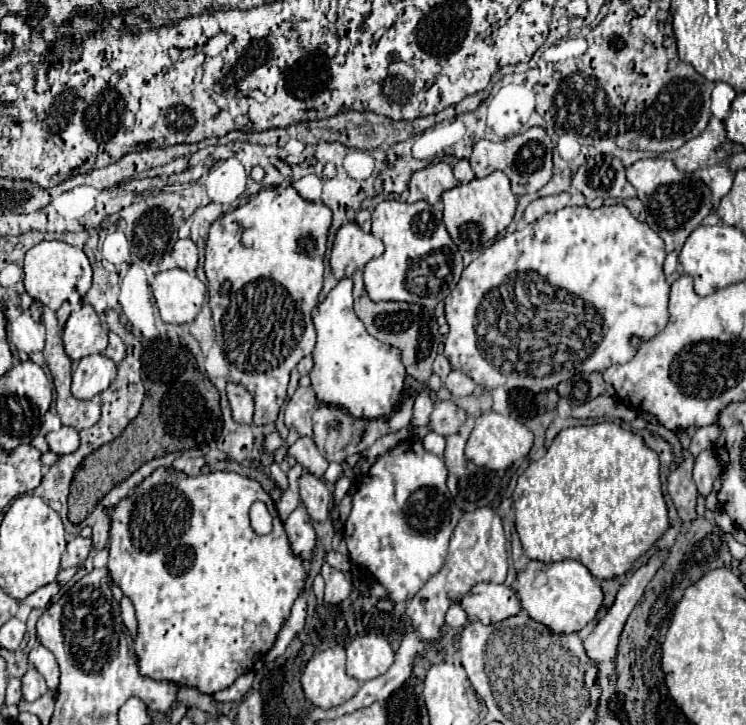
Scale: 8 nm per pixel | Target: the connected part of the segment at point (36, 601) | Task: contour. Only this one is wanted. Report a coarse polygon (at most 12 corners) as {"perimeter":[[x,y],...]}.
{"perimeter":[[56,583],[34,591],[22,603],[46,609],[58,593]]}

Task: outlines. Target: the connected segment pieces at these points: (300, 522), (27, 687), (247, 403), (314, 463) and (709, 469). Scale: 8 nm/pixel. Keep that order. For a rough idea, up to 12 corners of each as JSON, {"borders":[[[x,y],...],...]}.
{"borders":[[[294,509],[284,529],[294,555],[310,561],[316,533],[306,509]],[[30,665],[22,677],[22,693],[28,703],[42,697],[44,677]],[[228,383],[236,423],[252,423],[252,395],[242,385]],[[300,437],[288,455],[322,477],[328,461],[310,437]],[[712,449],[702,451],[694,463],[694,483],[708,497],[720,461]]]}

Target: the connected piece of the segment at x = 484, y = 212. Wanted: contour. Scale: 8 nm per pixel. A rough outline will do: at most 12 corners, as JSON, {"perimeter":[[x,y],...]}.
{"perimeter":[[494,171],[442,195],[460,251],[492,245],[512,223],[516,195]]}

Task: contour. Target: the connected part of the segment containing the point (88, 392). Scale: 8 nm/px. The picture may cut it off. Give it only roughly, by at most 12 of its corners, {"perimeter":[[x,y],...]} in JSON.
{"perimeter":[[106,355],[80,359],[72,373],[72,395],[92,399],[116,377]]}

